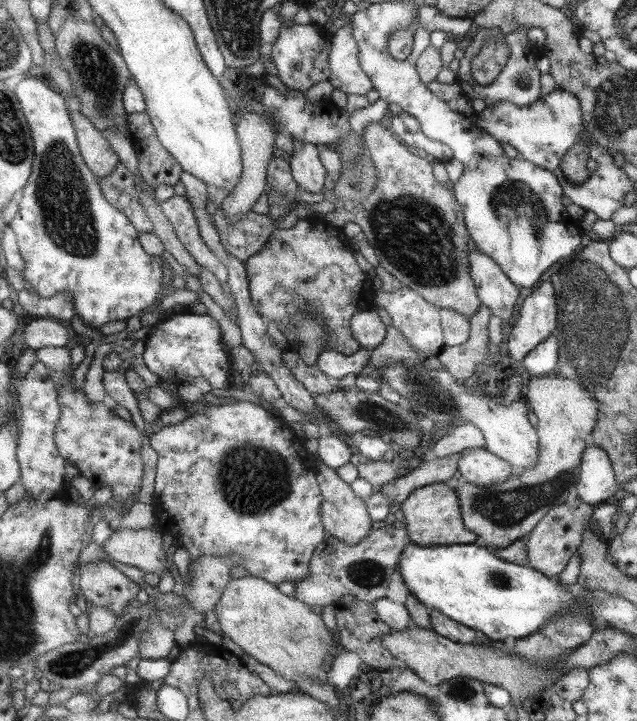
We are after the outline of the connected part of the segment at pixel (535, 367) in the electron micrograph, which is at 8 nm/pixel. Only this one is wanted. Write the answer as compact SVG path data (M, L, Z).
M554 333L542 340L532 351L521 360L523 368L531 377L549 376L558 361L558 340Z

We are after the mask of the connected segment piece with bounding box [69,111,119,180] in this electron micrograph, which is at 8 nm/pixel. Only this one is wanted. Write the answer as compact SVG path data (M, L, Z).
M72 111L69 116L72 116L77 144L80 145L81 156L84 156L87 169L91 170L97 180L109 176L119 163L119 157L107 138L81 111Z

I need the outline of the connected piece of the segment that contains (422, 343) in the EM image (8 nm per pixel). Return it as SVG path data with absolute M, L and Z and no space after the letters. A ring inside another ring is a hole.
M400 287L393 292L385 293L382 290L375 293L375 306L381 307L391 319L391 326L400 332L405 342L414 348L416 354L422 359L428 356L440 354L443 346L444 333L440 325L439 309L426 301L416 290L407 287Z

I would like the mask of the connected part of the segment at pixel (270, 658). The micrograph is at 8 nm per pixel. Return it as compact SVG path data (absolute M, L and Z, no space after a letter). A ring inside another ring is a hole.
M247 575L229 579L213 612L223 638L231 639L253 660L291 682L300 678L317 679L329 649L337 649L337 636L329 632L320 615L313 613L308 604L281 594L276 586L261 578Z

